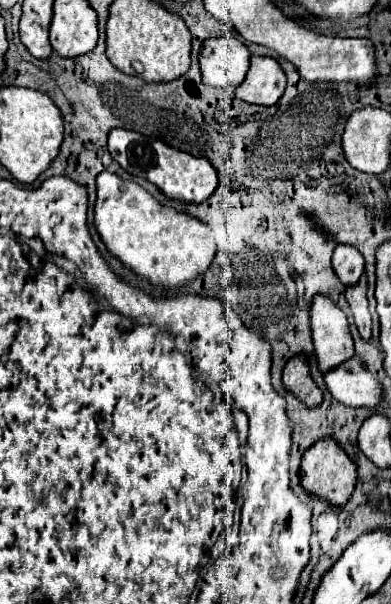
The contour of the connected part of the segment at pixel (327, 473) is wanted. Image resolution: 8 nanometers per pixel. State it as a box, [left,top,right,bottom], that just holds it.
[300,439,356,505]

